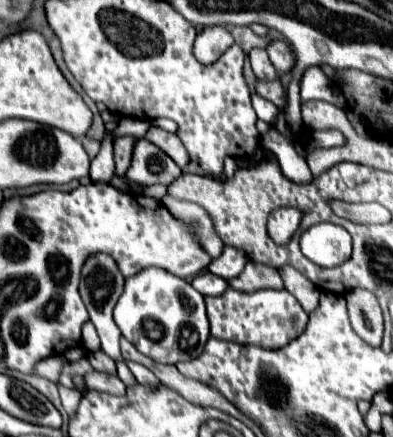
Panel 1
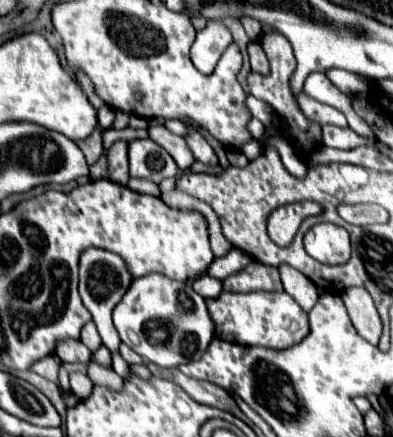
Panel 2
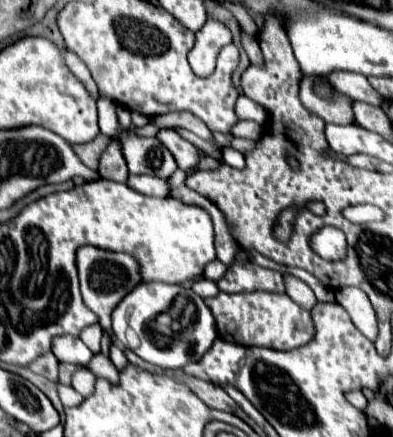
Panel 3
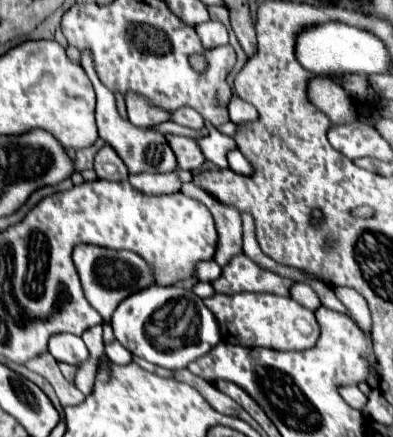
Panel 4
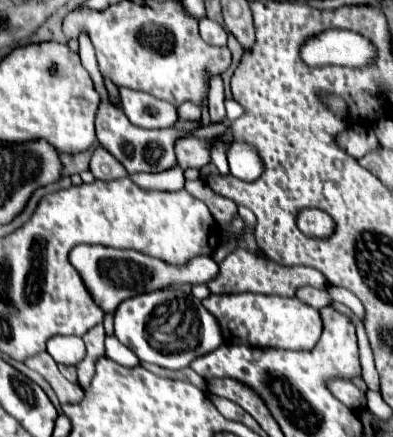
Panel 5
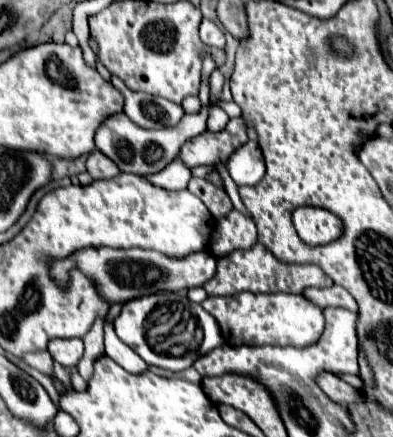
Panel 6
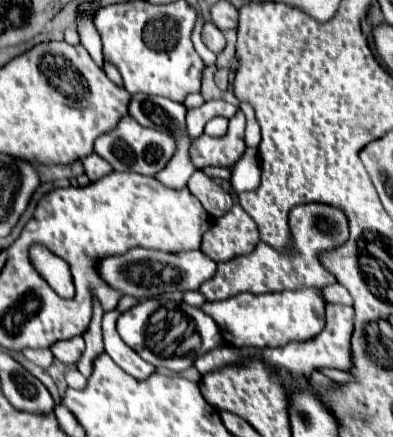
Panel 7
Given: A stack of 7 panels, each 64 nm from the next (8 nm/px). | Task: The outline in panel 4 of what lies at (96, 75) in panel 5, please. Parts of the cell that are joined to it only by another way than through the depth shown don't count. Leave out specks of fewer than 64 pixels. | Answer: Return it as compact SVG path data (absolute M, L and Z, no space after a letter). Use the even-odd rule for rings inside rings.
M84 50L80 54L80 64L82 68L86 70L90 82L94 84L94 90L96 90L96 98L98 98L98 104L96 104L96 126L98 126L98 134L100 138L110 144L114 148L114 152L122 158L122 162L126 164L126 168L130 170L130 174L138 174L138 172L172 172L178 168L176 164L176 156L172 152L172 148L168 146L168 140L164 134L160 132L154 132L154 130L144 130L144 128L138 128L134 124L130 124L128 120L124 120L118 110L116 110L116 102L114 102L114 94L98 80L96 76L96 70L94 70L94 64L92 64L92 54L88 50Z

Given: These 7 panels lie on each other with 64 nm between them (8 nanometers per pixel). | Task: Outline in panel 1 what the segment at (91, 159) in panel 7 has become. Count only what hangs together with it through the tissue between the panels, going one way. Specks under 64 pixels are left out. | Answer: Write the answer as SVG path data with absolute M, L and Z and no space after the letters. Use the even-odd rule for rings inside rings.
M120 136L114 140L114 162L116 162L116 170L114 174L118 178L124 180L126 170L130 168L130 160L132 160L132 146L134 146L134 138L132 136Z

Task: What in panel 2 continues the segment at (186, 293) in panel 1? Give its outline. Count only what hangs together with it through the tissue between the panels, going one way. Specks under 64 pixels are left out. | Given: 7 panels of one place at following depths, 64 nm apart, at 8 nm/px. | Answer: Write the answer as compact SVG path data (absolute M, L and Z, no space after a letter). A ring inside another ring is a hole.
M160 274L136 278L120 304L114 308L112 318L120 340L136 354L162 368L176 368L180 364L200 360L214 338L214 324L208 316L204 298L186 282L176 282ZM132 334L138 336L138 342L130 338Z

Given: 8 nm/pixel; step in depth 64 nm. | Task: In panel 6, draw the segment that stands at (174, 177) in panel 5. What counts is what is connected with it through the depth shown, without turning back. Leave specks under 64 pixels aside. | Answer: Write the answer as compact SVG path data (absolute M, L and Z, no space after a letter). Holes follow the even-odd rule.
M180 158L172 160L172 164L168 164L168 168L164 168L162 172L148 176L148 180L154 186L166 188L166 190L182 190L182 188L186 188L190 178L192 178L192 172Z

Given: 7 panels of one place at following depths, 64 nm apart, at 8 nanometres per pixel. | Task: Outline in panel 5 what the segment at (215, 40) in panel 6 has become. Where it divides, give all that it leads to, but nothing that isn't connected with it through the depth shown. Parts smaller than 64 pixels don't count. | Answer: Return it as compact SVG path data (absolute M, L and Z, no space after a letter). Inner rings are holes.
M208 18L200 20L200 36L212 46L226 46L226 30L218 22L212 22Z

